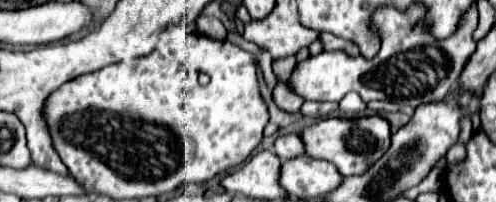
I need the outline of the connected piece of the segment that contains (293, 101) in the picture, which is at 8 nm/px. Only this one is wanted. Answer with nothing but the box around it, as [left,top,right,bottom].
[273,81,303,113]

